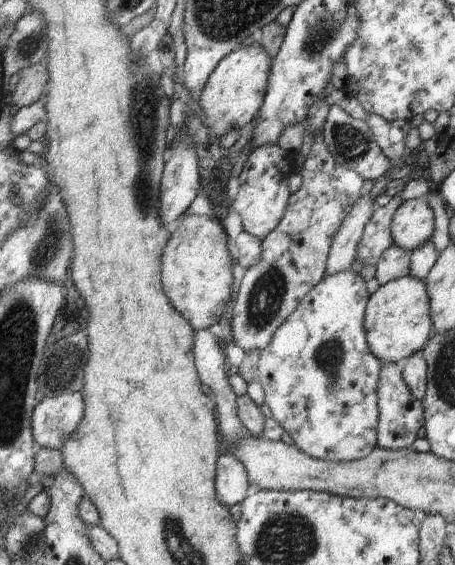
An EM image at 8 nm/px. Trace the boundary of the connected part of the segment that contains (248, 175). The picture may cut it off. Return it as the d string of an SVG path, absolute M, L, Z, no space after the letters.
M265 144L251 149L243 170L238 175L239 192L231 204L233 211L241 216L243 229L260 240L278 226L287 209L291 195L288 177L297 173L295 157L295 154L281 149L277 144Z

